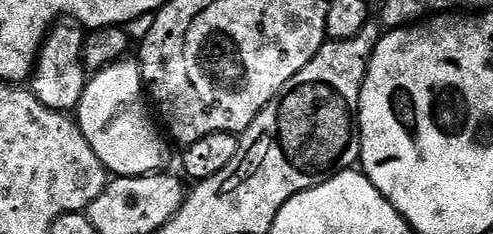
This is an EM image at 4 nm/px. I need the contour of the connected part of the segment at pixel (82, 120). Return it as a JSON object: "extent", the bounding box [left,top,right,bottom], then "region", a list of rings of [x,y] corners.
{"extent":[74,59,169,177],"region":[[[135,59],[119,60],[95,73],[84,87],[74,119],[86,142],[90,142],[90,150],[98,154],[113,177],[155,176],[167,169],[164,167],[168,164],[169,141],[150,107],[140,65]]]}

